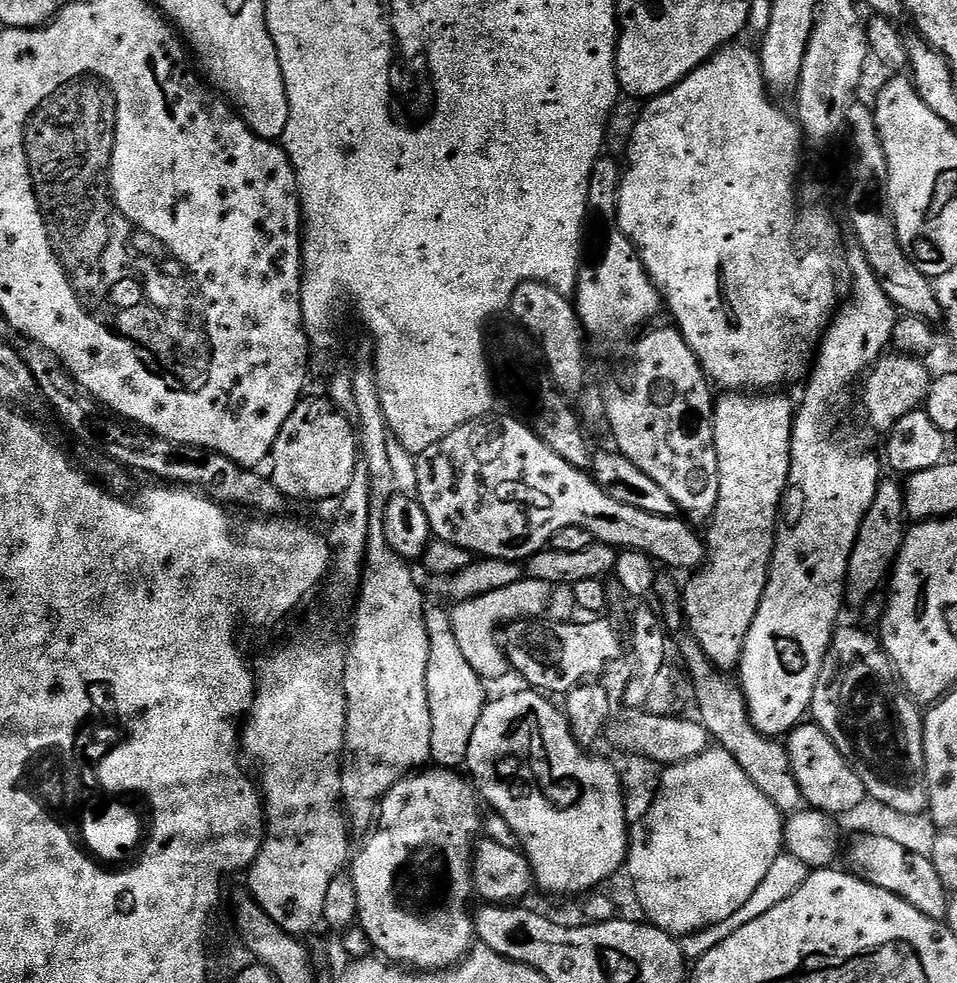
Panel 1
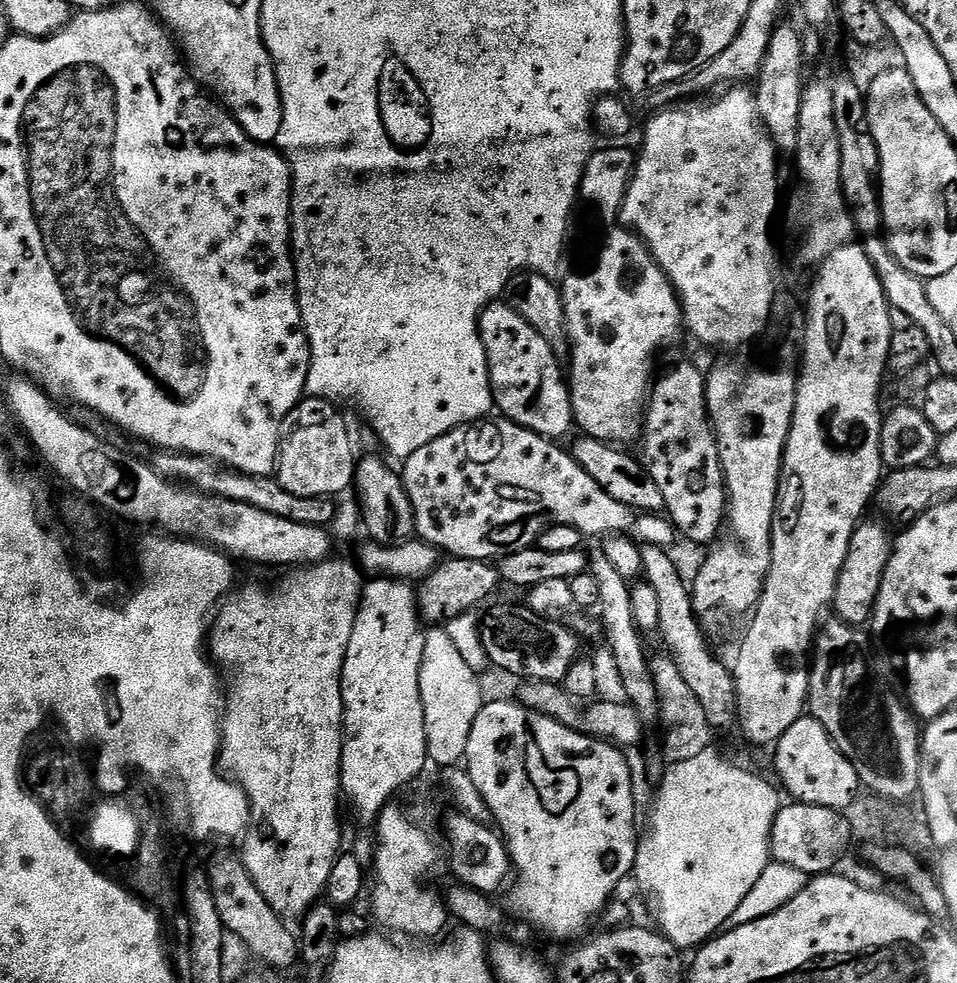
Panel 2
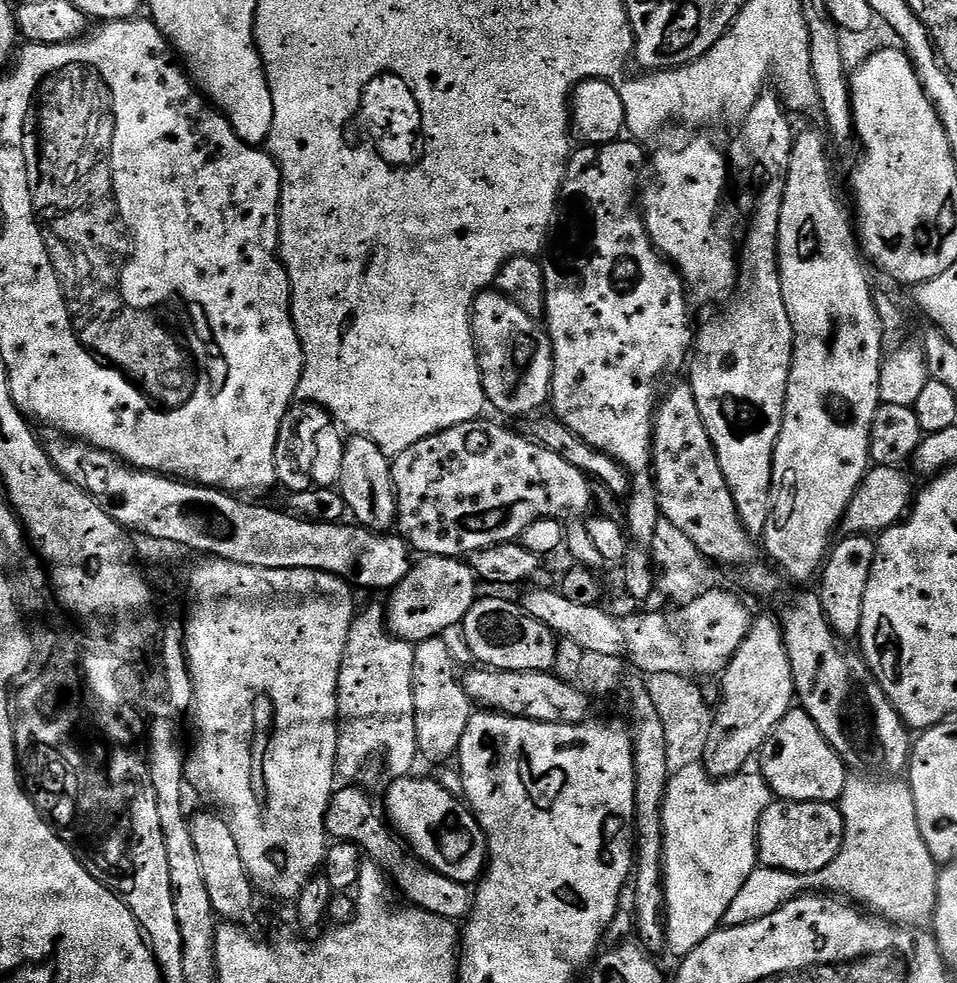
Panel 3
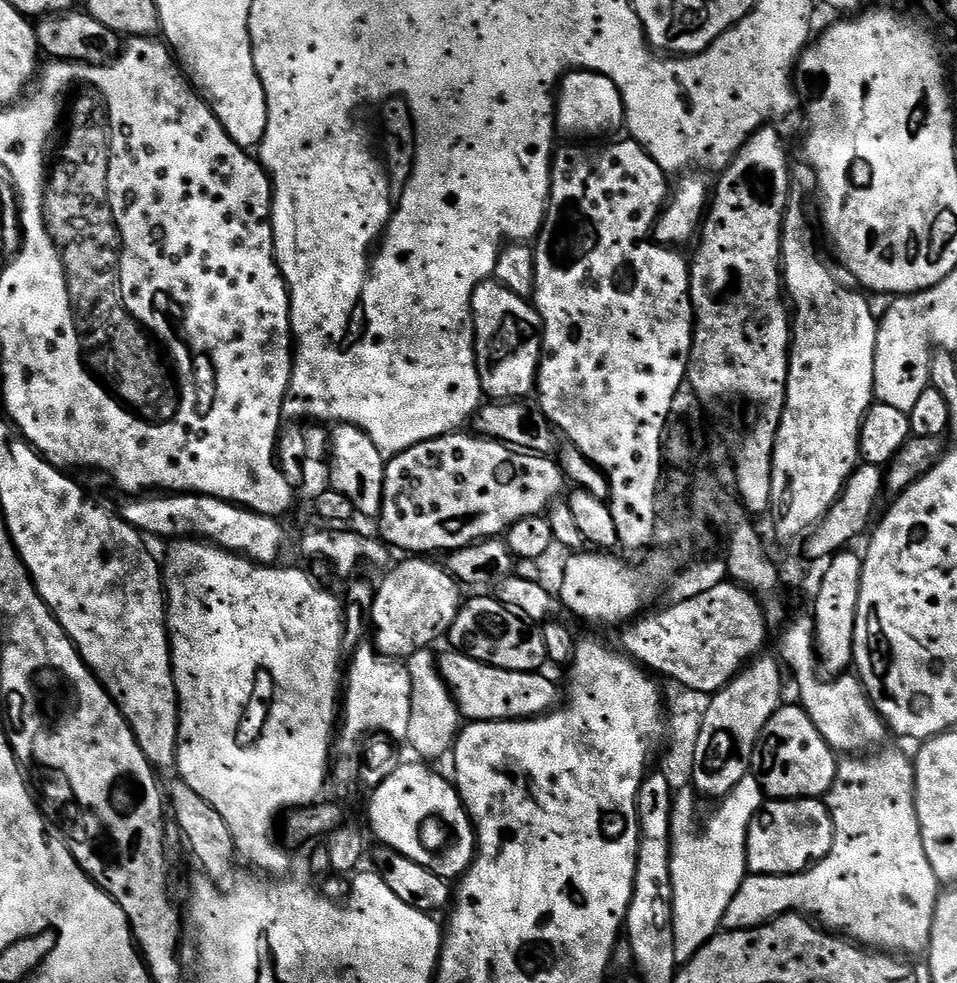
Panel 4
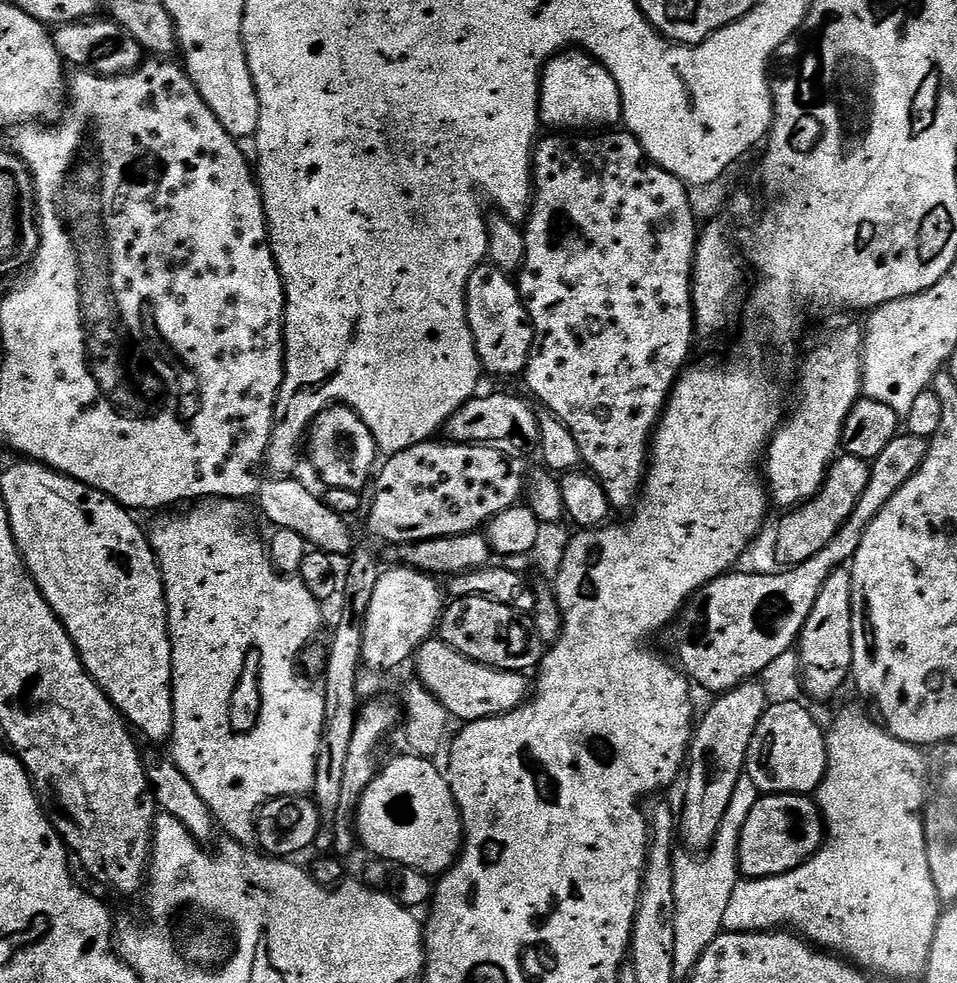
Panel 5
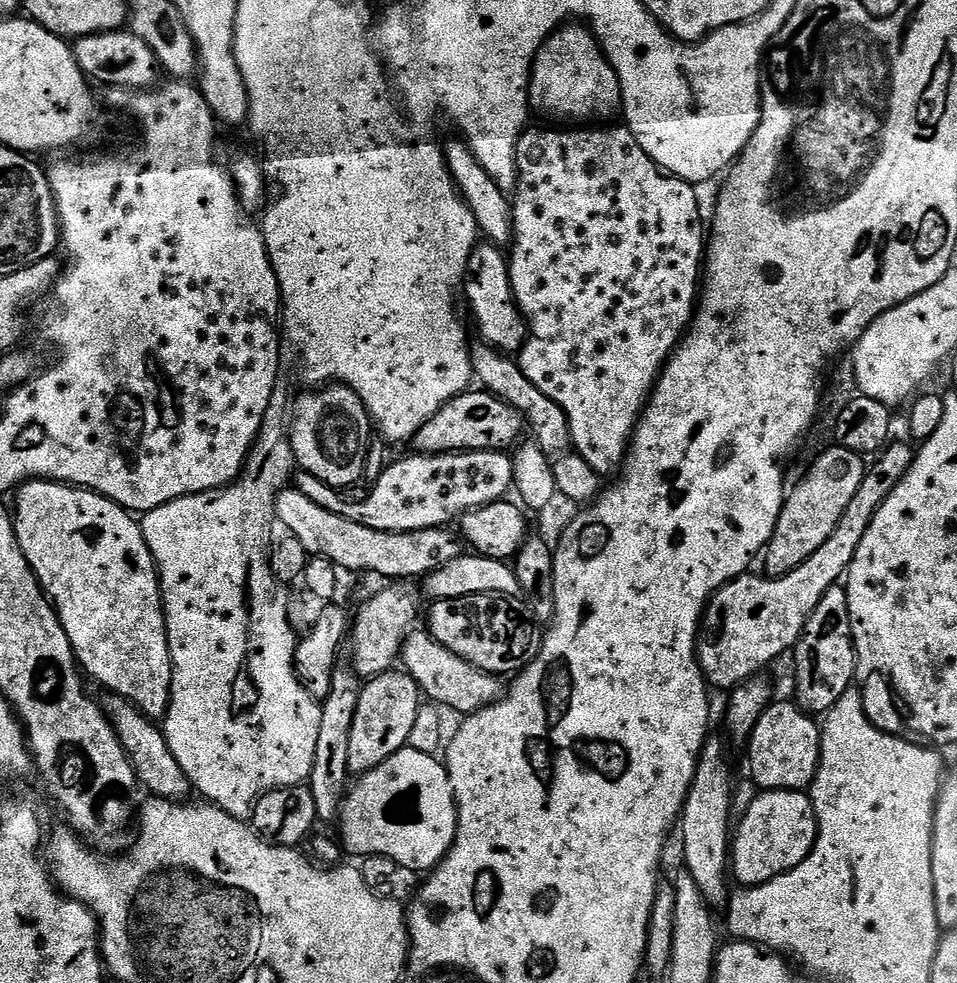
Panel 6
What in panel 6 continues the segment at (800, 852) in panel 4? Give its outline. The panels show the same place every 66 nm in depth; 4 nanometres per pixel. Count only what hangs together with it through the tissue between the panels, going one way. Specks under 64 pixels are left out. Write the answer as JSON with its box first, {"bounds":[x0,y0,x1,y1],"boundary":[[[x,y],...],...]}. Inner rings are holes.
{"bounds":[730,788,816,886],"boundary":[[[779,788],[776,792],[761,791],[739,819],[740,825],[737,828],[735,825],[734,835],[730,840],[730,872],[735,883],[737,880],[737,885],[740,886],[764,884],[767,880],[773,880],[775,876],[788,872],[808,857],[816,841],[814,806],[811,795],[804,790],[787,792]]]}

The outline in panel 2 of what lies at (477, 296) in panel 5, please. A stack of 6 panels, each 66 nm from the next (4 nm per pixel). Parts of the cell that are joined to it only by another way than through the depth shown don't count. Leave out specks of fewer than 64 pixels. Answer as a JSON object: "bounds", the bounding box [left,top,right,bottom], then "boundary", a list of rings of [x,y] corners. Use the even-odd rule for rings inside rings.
{"bounds":[479,302,574,441],"boundary":[[[493,302],[482,309],[479,331],[488,363],[492,403],[498,412],[500,408],[499,415],[546,440],[563,441],[563,436],[574,428],[572,399],[552,345],[526,322],[526,318],[522,318],[522,314],[518,314],[518,310],[503,302]]]}

